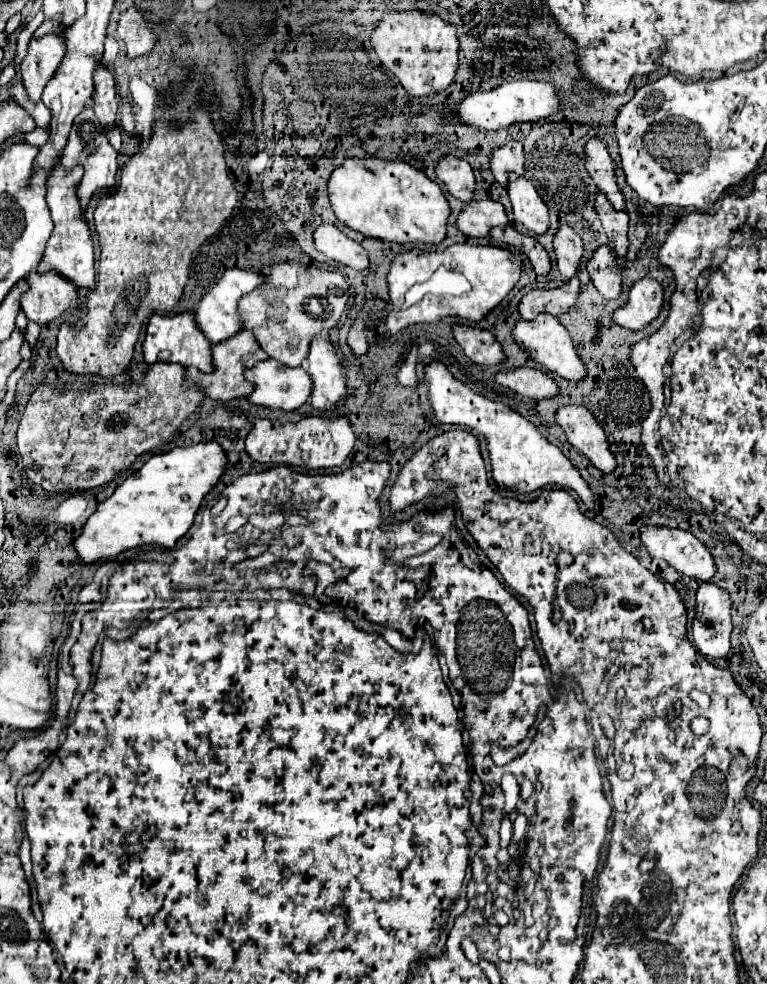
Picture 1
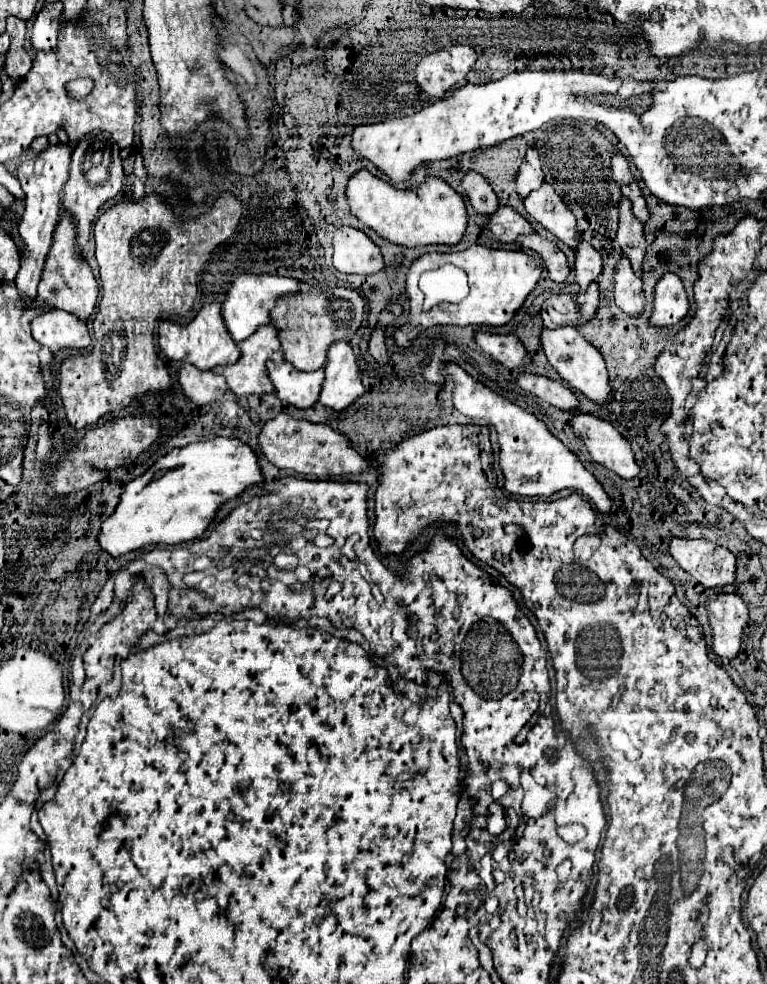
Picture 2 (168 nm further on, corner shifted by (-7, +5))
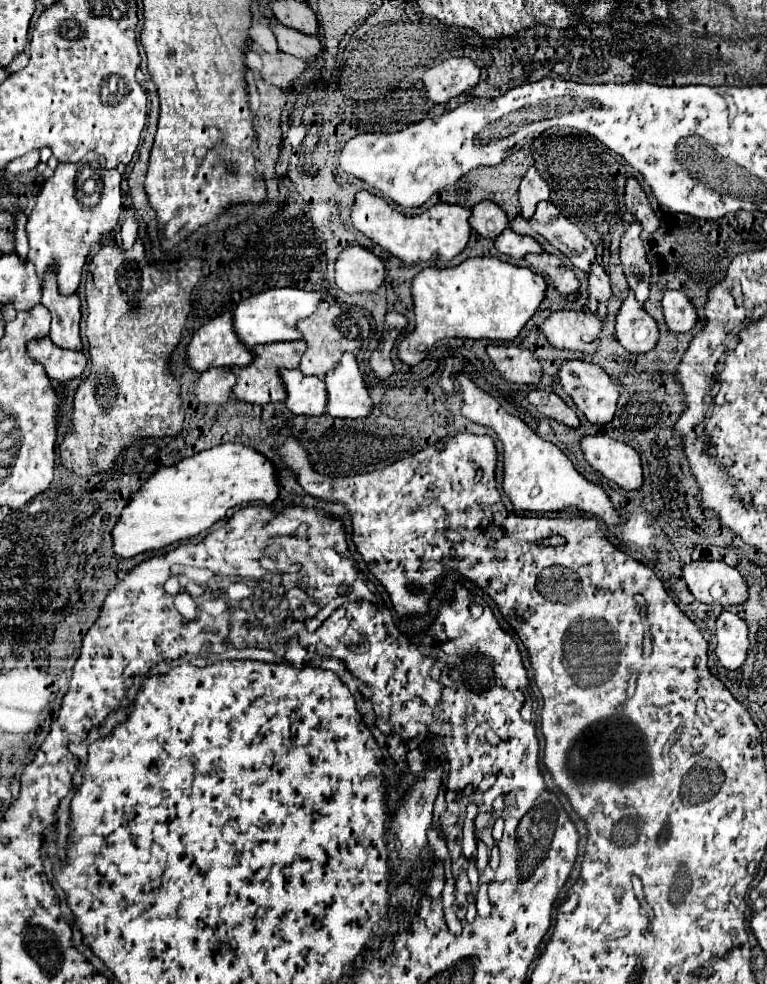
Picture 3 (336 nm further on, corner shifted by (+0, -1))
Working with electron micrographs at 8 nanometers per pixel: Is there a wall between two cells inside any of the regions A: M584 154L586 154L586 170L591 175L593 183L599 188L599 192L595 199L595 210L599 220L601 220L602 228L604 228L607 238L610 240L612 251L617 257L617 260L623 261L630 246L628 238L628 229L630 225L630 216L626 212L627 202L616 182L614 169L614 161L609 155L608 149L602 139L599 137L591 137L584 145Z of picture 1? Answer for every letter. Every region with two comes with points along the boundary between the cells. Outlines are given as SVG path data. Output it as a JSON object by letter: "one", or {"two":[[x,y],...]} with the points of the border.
{"A":{"two":[[599,191],[606,196],[614,207],[625,211]]}}

